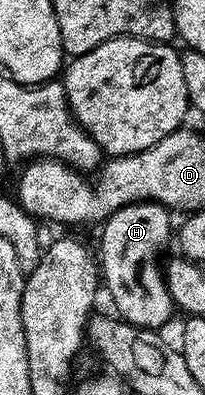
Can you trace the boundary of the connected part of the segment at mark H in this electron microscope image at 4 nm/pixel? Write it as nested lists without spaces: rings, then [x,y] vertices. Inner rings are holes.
[[[150,201],[130,203],[116,209],[101,227],[103,232],[99,235],[99,251],[97,247],[97,266],[101,272],[101,279],[105,284],[105,291],[111,294],[111,299],[115,302],[116,309],[114,308],[114,310],[117,312],[118,318],[125,323],[132,323],[134,327],[163,329],[163,326],[170,321],[171,314],[176,314],[177,311],[167,288],[165,267],[161,259],[159,263],[159,250],[170,239],[171,242],[173,239],[171,215],[172,212],[161,203],[152,203]]]

